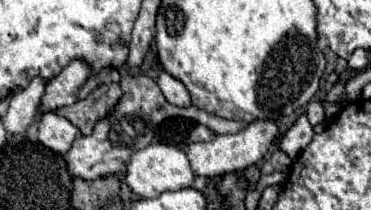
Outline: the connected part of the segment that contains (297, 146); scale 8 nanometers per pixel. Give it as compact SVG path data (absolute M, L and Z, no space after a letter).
M303 114L303 116L297 118L297 122L295 122L295 124L287 130L287 134L281 138L279 150L285 152L291 160L295 160L295 158L299 156L299 152L311 142L313 134L315 134L315 132L313 132L313 126L309 124L307 116Z

